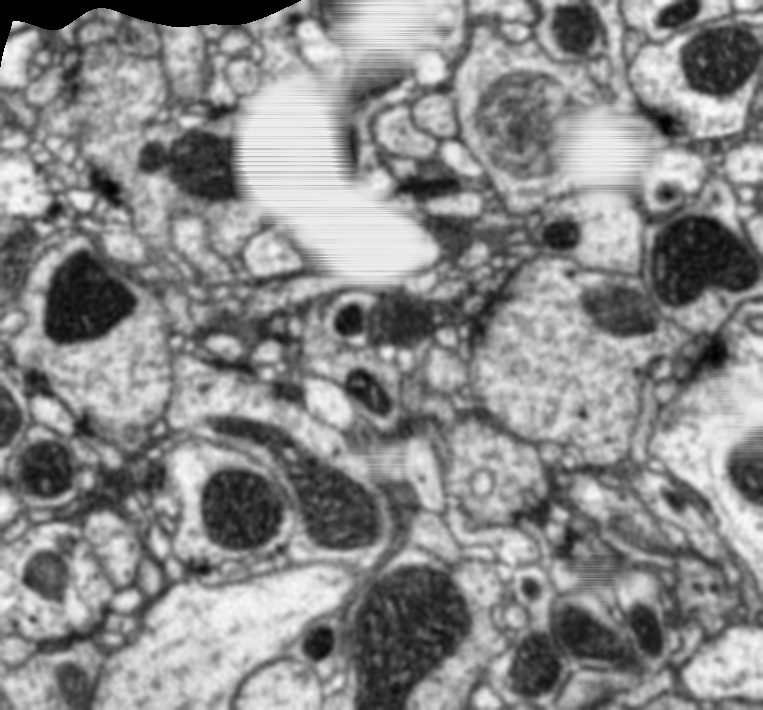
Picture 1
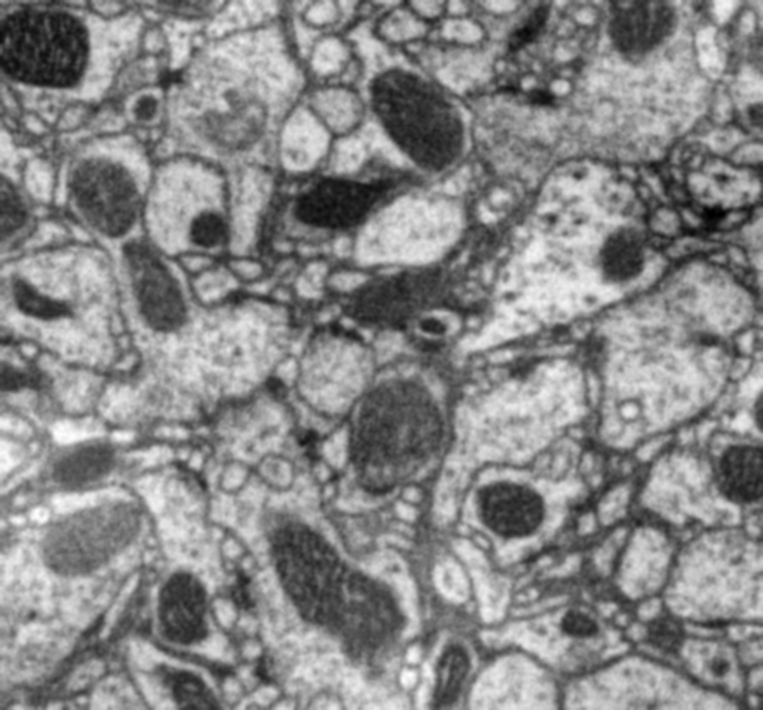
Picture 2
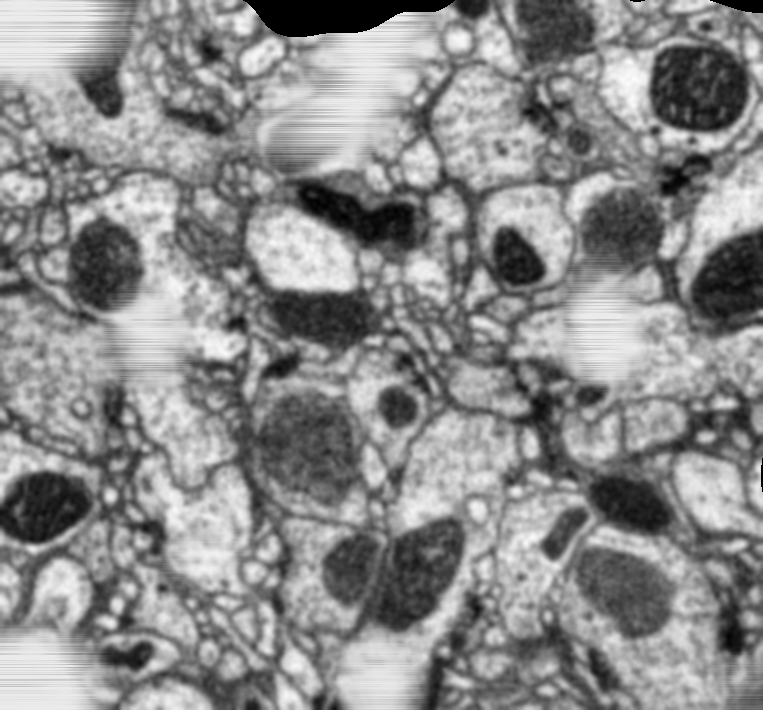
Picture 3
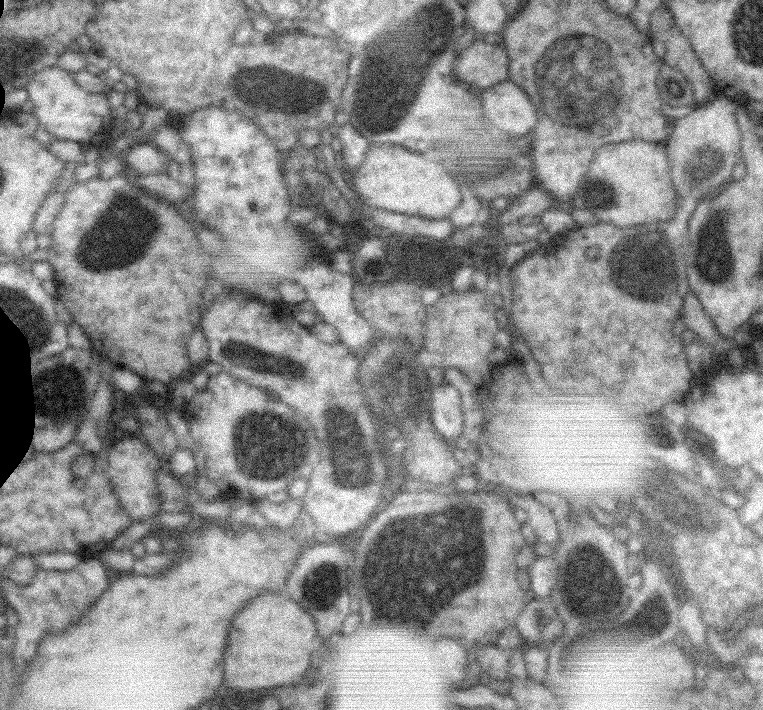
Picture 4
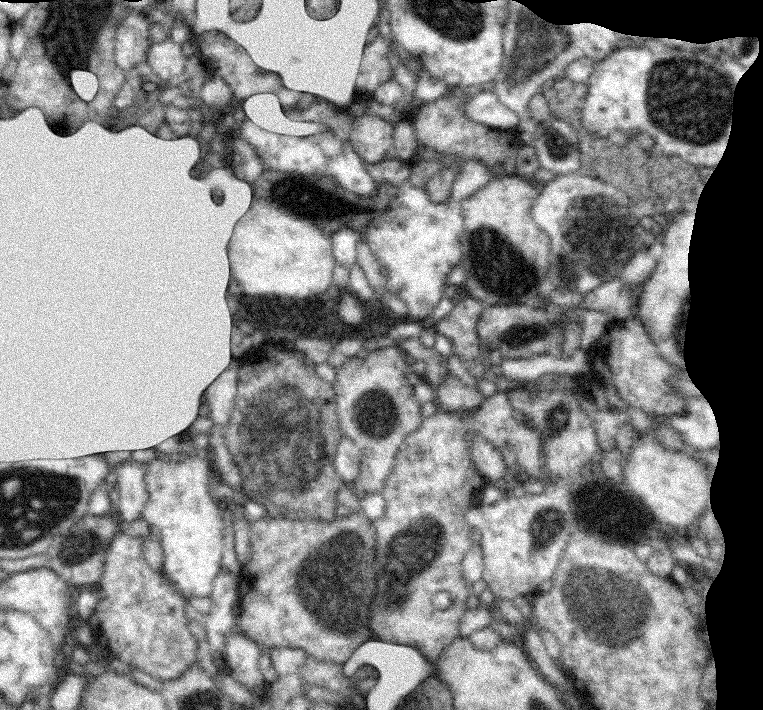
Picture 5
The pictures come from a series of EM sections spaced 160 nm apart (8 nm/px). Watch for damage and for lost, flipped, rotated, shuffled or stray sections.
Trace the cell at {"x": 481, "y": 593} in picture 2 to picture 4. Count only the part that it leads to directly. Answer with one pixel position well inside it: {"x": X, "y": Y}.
{"x": 283, "y": 515}

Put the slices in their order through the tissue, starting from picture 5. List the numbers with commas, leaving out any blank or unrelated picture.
5, 3, 2, 4, 1

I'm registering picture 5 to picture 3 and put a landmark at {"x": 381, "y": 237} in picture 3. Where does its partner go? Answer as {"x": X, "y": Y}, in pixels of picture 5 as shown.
{"x": 363, "y": 246}

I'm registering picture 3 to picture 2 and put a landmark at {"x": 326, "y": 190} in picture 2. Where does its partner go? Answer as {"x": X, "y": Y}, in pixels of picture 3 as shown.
{"x": 398, "y": 222}

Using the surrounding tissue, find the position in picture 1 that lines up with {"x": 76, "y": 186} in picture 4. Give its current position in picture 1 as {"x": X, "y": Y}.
{"x": 34, "y": 265}

